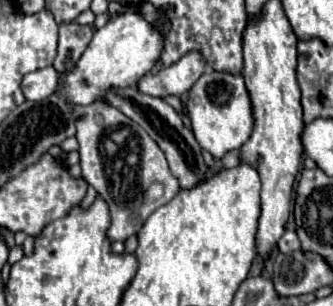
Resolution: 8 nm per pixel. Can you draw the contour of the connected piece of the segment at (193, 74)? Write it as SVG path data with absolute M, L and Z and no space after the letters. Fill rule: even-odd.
M190 50L172 66L162 68L156 76L146 74L138 82L138 88L144 94L158 96L158 98L166 98L170 94L180 96L188 92L192 84L202 76L204 66L206 66L206 60L202 58L202 54L198 50Z

